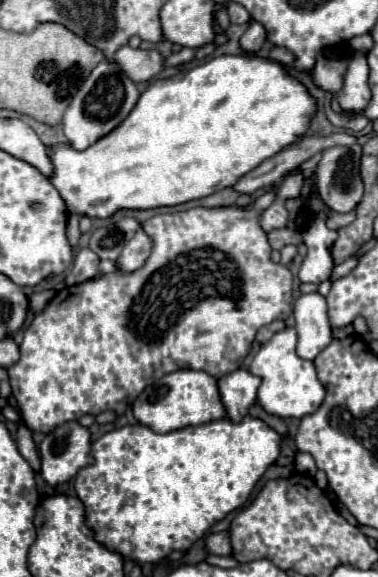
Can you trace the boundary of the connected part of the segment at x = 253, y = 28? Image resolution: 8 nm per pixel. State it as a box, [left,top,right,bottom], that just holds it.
[240,22,266,50]

